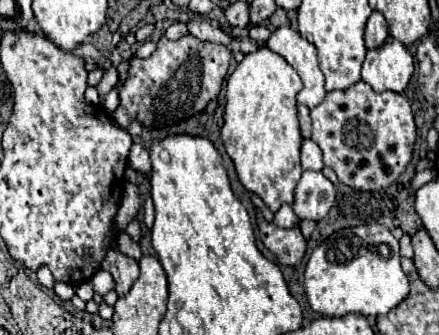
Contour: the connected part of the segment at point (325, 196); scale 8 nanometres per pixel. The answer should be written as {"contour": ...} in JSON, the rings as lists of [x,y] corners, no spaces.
{"contour":[[[304,171],[294,193],[292,209],[300,219],[320,221],[328,215],[330,207],[334,205],[334,199],[336,189],[322,175],[322,171]]]}

